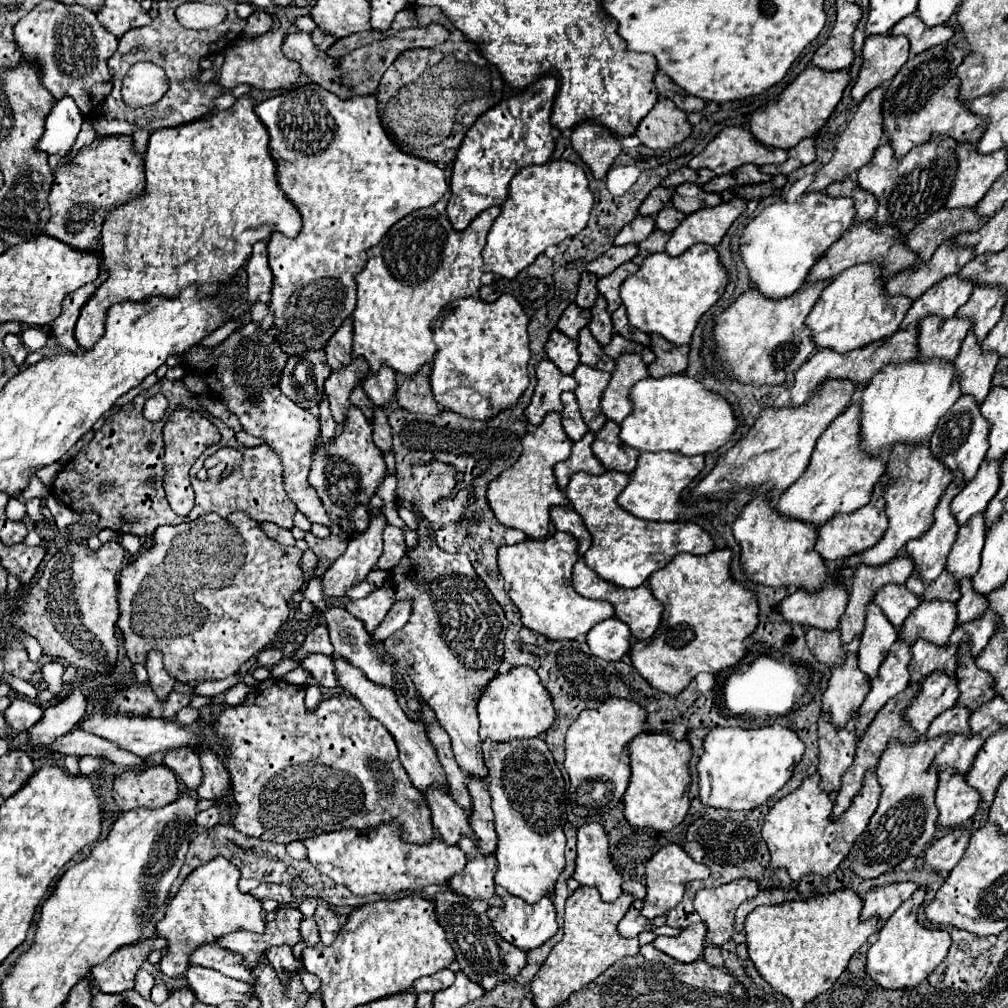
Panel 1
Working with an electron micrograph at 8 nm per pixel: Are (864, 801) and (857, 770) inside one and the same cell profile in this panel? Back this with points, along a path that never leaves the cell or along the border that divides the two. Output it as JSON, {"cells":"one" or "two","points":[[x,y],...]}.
{"cells":"two","points":[[841,816],[844,815],[845,810],[852,804],[857,792],[860,792],[861,786],[864,784],[865,774],[869,770],[876,769]]}

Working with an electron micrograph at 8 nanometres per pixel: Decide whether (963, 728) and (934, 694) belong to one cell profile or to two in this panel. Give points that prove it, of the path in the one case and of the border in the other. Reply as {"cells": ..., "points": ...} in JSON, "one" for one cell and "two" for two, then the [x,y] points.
{"cells":"two","points":[[925,736],[931,722],[937,716],[940,716],[941,712],[945,712],[945,710],[952,708],[958,703]]}

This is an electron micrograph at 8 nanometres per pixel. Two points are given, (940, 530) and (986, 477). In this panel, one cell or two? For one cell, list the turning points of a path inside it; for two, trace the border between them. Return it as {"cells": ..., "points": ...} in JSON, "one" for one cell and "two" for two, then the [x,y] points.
{"cells":"two","points":[[959,527],[957,519],[954,519],[954,514],[950,511],[950,503],[953,501],[953,498],[957,496],[957,494],[962,490],[962,486]]}

